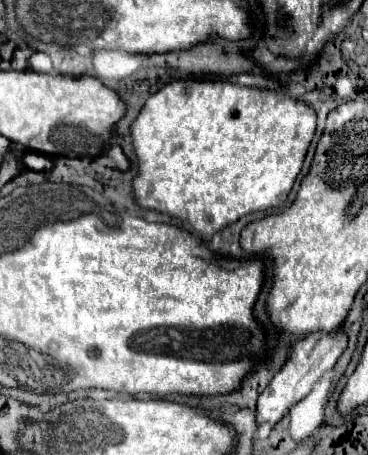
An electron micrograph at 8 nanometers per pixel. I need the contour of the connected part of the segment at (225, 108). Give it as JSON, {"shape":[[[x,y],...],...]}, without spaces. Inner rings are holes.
{"shape":[[[182,79],[164,85],[154,93],[130,125],[136,175],[132,179],[132,201],[148,211],[164,213],[196,233],[202,241],[256,211],[284,205],[302,169],[302,161],[316,131],[314,111],[290,97],[254,87],[240,87],[230,81],[214,83]]]}

